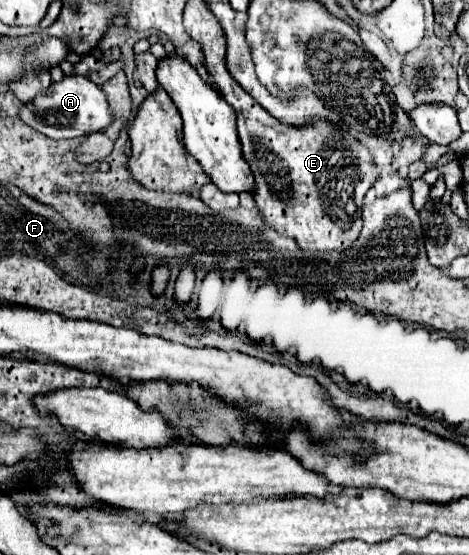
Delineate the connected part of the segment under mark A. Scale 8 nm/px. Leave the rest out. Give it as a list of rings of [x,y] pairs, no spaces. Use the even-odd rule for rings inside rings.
[[[82,75],[64,77],[60,83],[52,83],[34,103],[24,103],[18,117],[34,131],[44,133],[50,139],[72,139],[84,137],[94,131],[102,131],[112,123],[112,113],[102,89]]]

